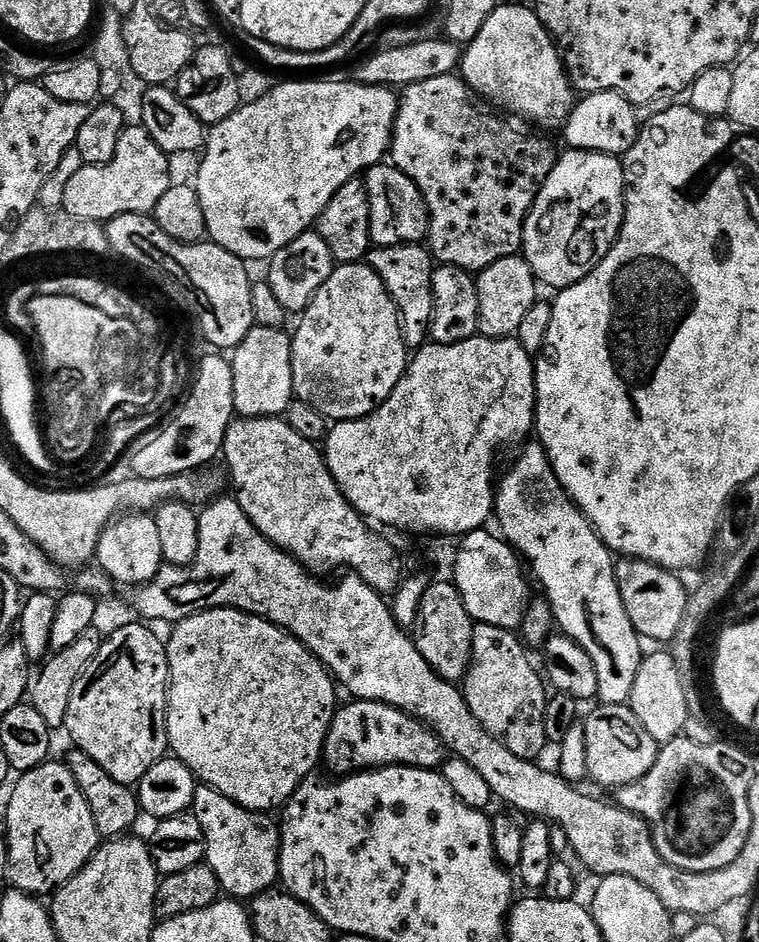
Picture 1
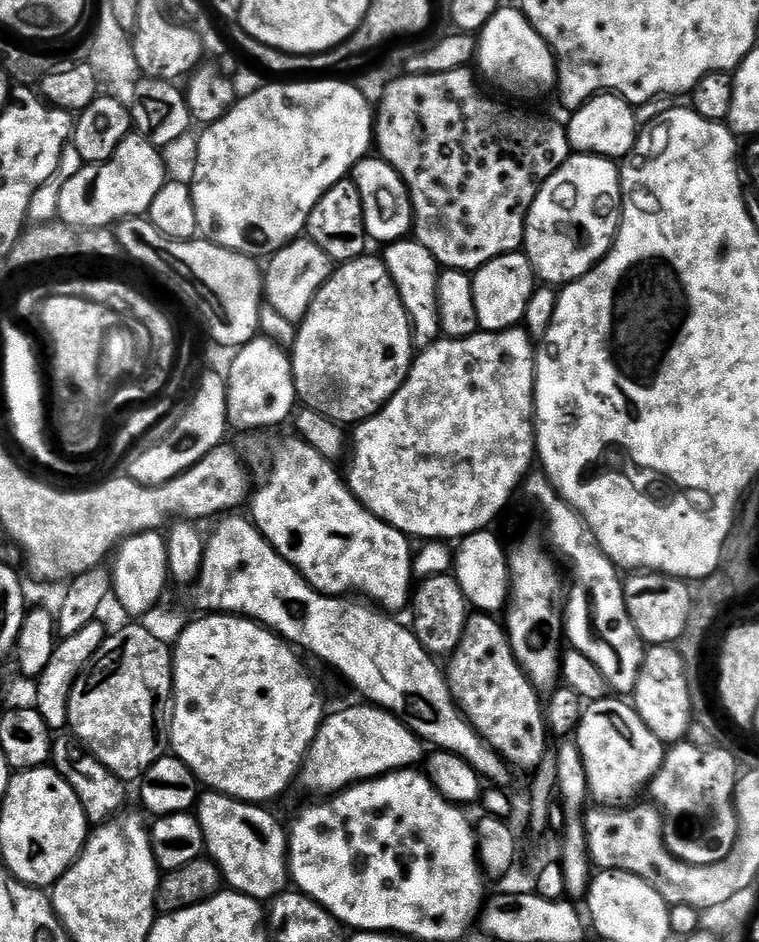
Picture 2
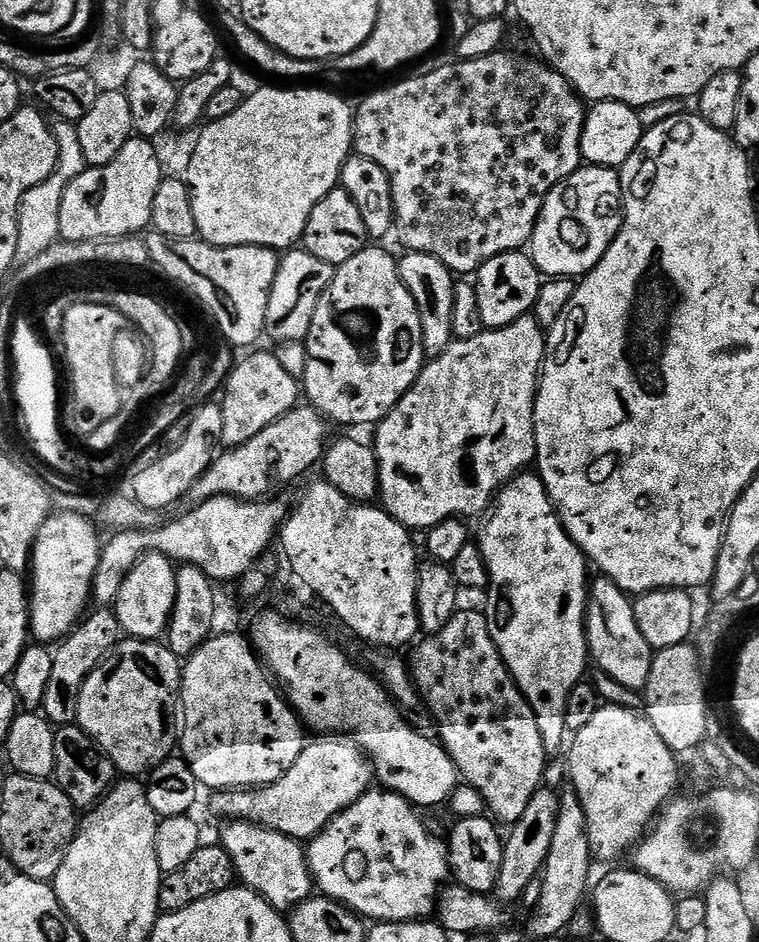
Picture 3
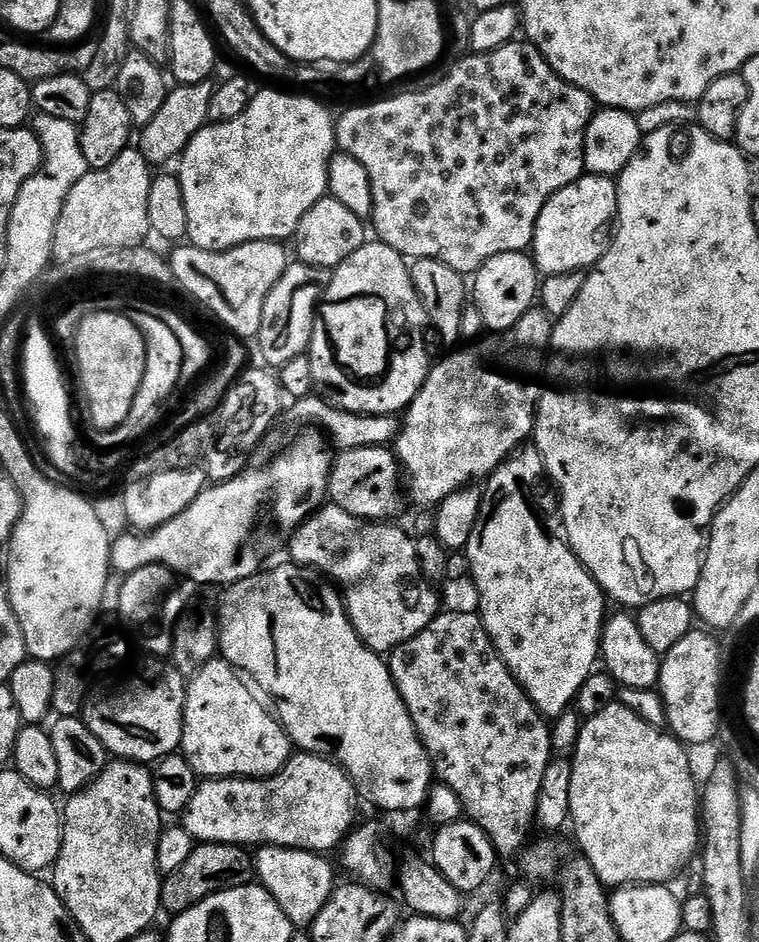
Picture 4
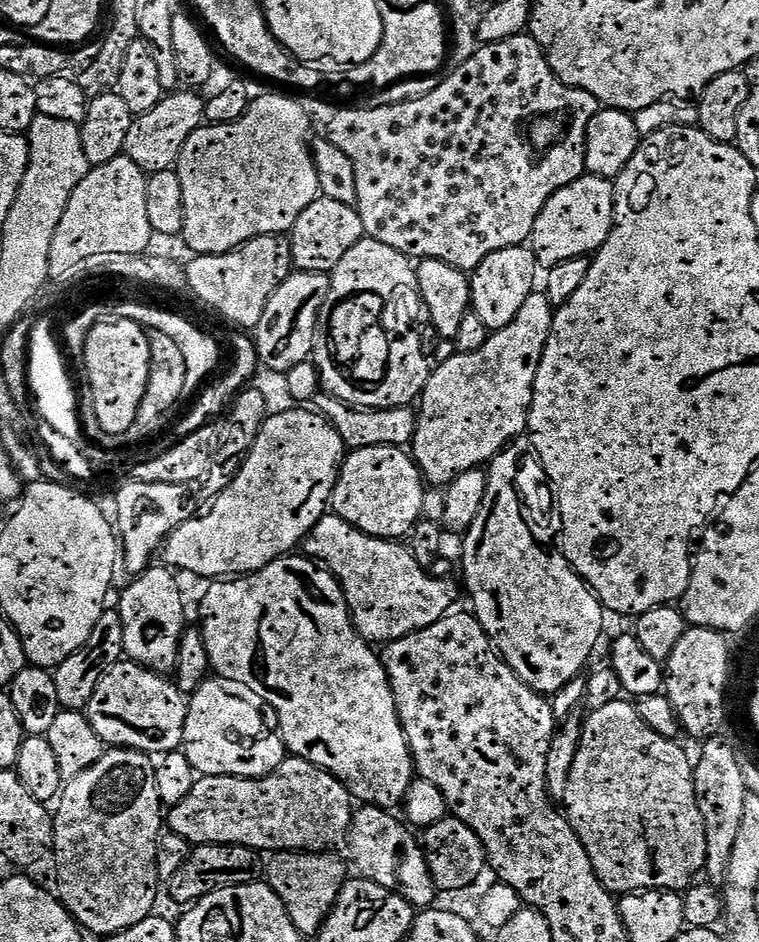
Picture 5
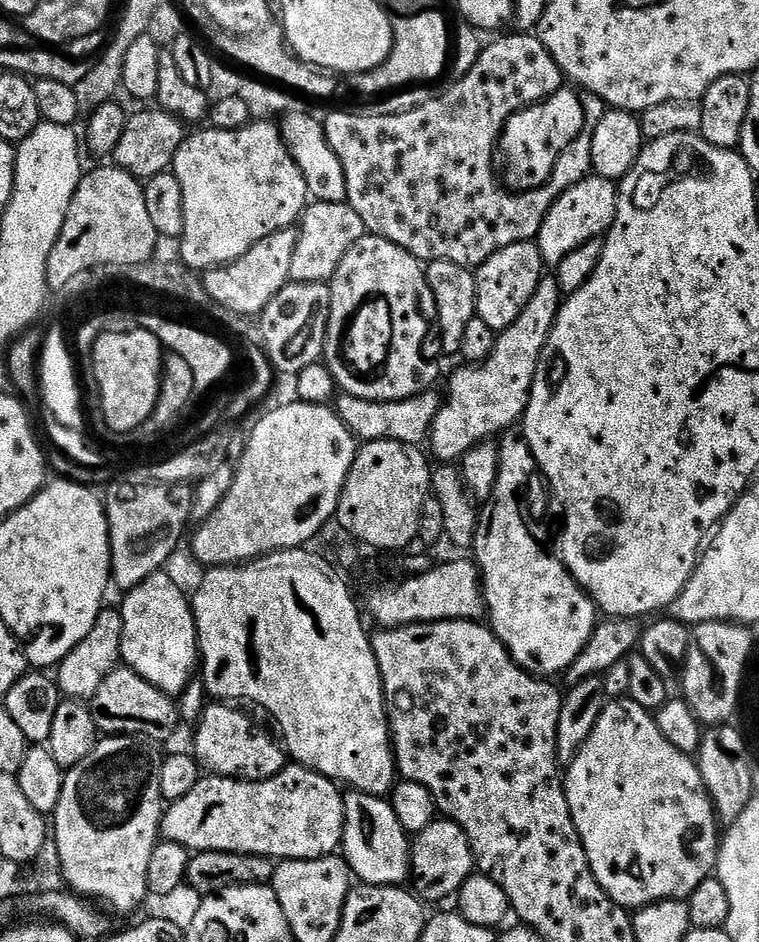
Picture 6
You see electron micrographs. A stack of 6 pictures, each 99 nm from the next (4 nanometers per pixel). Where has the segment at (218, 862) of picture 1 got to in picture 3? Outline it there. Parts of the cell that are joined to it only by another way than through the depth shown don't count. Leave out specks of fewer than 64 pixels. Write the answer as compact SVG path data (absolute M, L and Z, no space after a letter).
M234 820L223 825L224 829L218 837L219 843L230 854L230 858L236 867L236 875L239 883L251 892L257 892L261 898L277 910L291 910L296 908L314 892L312 872L308 869L308 857L306 848L299 840L291 840L286 834L278 834L269 828L260 828L245 820Z

